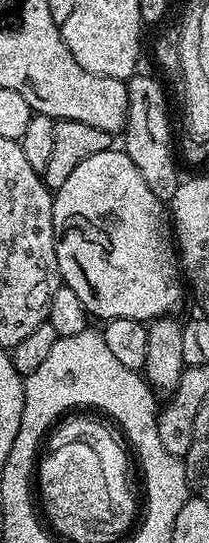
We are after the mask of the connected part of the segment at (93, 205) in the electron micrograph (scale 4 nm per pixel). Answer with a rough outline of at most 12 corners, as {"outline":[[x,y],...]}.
{"outline":[[125,149],[53,191],[61,285],[147,324],[184,290],[167,207]]}

